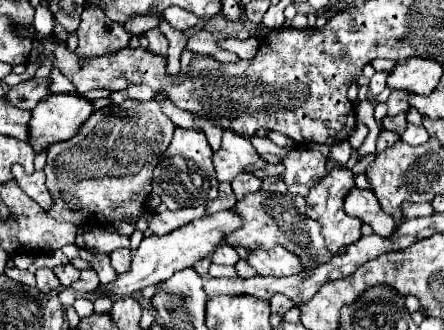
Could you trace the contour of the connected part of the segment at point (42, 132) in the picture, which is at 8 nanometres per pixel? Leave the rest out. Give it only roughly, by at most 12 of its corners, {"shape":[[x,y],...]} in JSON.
{"shape":[[50,94],[32,110],[28,144],[46,152],[92,112],[78,94]]}

